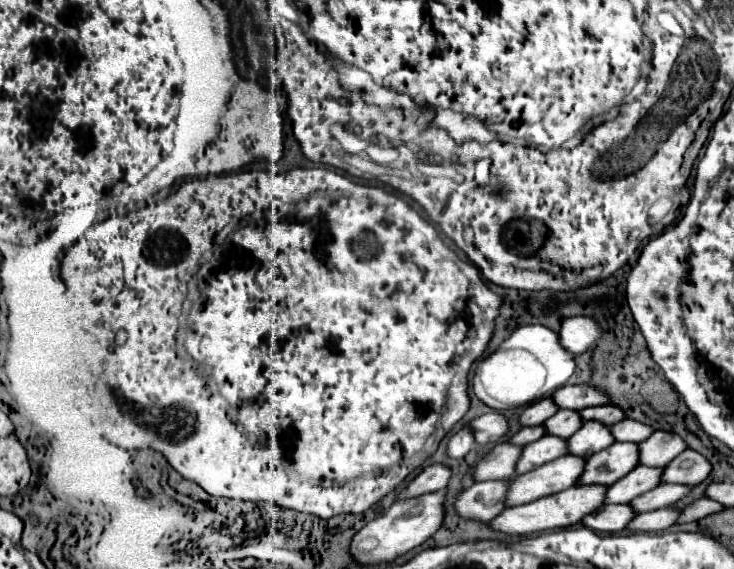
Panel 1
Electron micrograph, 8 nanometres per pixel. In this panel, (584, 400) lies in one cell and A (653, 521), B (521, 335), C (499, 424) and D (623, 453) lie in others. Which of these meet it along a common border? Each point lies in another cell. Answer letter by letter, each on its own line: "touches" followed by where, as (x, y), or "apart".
A: apart
B: touches (558, 388)
C: apart
D: apart

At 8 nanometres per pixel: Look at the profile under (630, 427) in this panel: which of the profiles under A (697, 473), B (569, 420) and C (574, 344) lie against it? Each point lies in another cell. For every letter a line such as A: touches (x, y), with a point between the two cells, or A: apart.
A: apart
B: apart
C: apart

